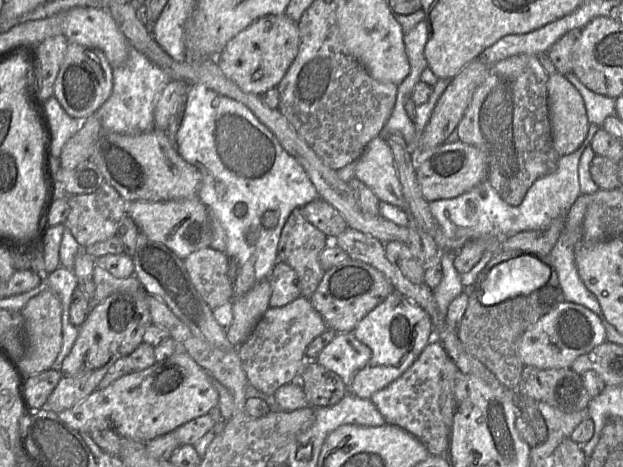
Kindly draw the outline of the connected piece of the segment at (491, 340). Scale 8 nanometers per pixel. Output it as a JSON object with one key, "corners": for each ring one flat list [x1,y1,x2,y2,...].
{"corners":[[554,267,553,274,544,287,527,295,511,297,496,304,482,304,479,299,479,289,477,289,469,295,467,308,457,329,457,336,465,350,484,364,500,383,510,390,516,390,525,367,517,352,521,336,539,318,564,301]]}

